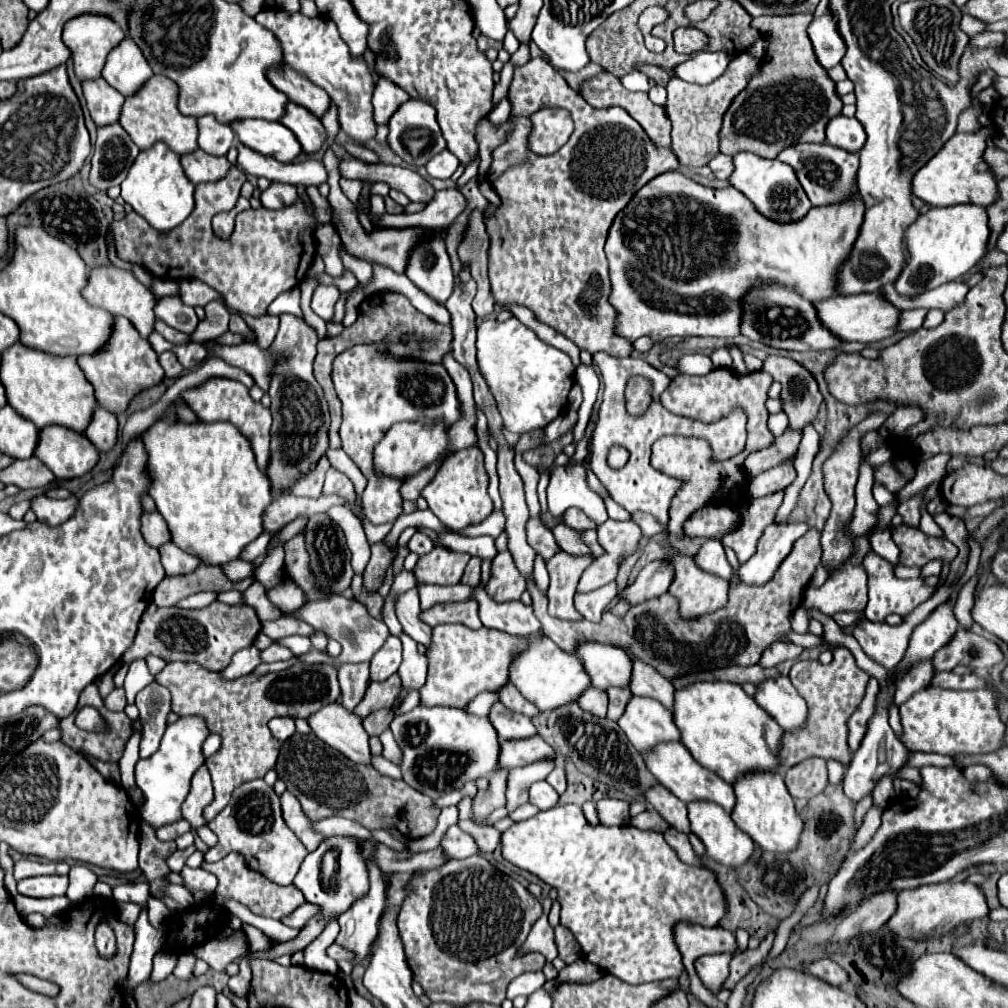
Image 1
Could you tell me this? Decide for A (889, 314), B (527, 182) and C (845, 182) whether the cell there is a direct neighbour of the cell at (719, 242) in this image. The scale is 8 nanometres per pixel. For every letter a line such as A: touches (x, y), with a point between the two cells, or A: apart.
A: touches (826, 298)
B: touches (608, 260)
C: touches (835, 203)

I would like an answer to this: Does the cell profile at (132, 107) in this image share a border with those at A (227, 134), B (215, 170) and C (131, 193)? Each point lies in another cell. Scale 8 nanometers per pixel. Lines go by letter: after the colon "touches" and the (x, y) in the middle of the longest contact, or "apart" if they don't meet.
A: touches (198, 133)
B: touches (189, 152)
C: touches (165, 144)

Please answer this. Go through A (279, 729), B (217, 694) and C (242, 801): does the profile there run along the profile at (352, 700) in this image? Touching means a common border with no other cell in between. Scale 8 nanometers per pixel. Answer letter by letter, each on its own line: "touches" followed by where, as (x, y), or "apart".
A: apart
B: touches (339, 685)
C: apart

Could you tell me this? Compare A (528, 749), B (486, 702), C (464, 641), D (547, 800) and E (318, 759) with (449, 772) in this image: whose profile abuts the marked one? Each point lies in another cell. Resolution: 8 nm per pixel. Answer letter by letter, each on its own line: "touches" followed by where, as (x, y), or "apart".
A: touches (498, 754)
B: touches (474, 714)
C: touches (441, 705)
D: apart
E: touches (416, 790)

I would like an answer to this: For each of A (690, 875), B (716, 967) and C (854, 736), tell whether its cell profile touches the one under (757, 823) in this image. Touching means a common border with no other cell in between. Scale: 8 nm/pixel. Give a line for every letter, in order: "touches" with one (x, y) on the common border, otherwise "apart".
A: apart
B: apart
C: apart

